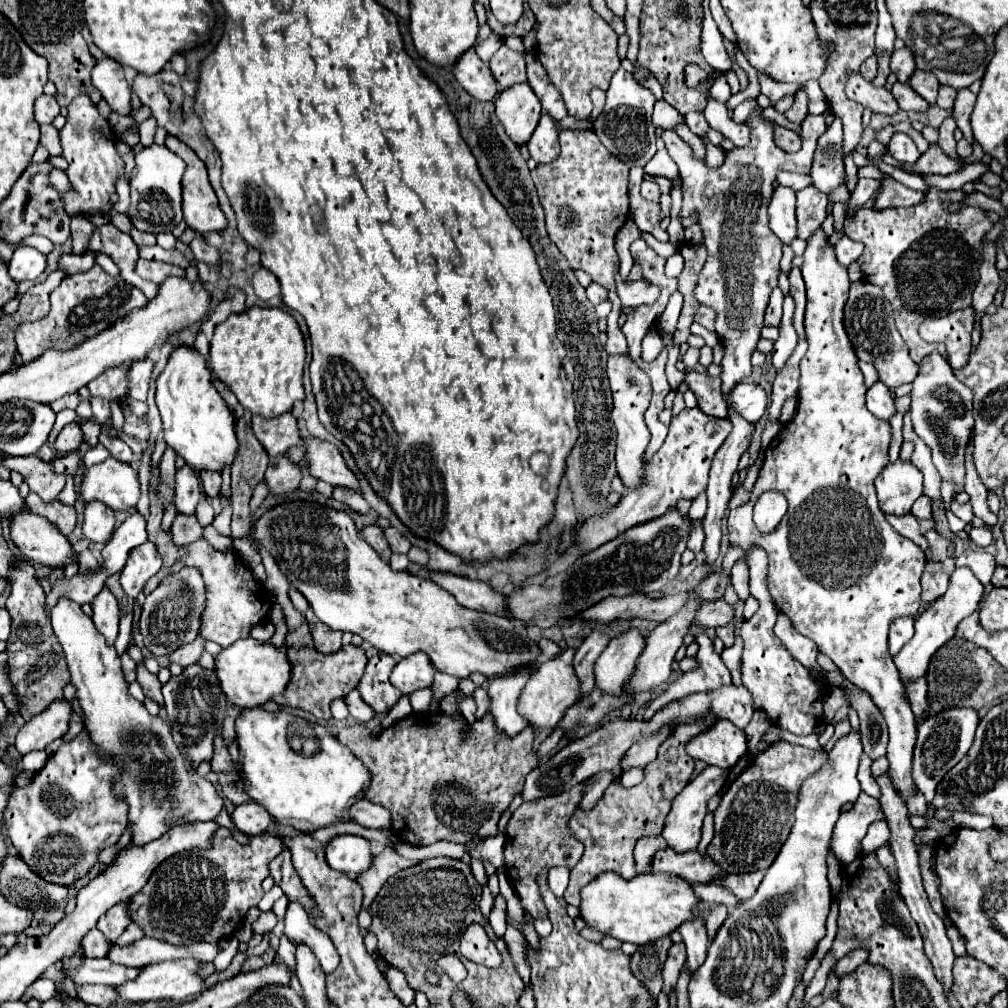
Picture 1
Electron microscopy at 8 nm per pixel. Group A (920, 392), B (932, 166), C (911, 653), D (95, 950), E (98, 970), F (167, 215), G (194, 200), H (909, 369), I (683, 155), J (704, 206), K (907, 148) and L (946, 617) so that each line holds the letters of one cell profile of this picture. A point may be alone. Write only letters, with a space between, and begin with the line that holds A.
A
B
C L
D
E
F
G
H
I J
K

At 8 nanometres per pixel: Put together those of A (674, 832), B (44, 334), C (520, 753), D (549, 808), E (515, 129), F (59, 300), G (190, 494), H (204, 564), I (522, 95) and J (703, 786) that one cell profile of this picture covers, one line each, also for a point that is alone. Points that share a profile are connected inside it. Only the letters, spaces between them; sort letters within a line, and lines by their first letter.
A J
B F
C
D
E I
G
H

